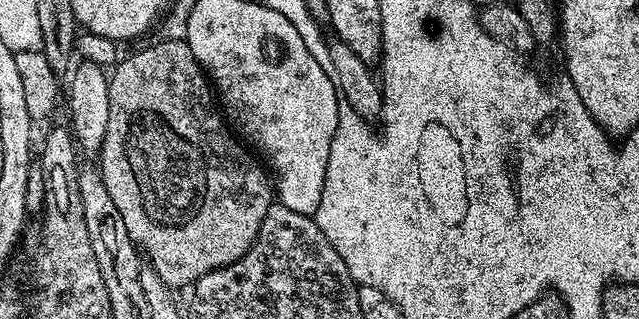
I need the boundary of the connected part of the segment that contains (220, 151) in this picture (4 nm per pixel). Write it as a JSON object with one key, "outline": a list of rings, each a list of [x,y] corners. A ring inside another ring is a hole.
{"outline":[[[170,38],[167,42],[146,46],[143,50],[128,55],[115,68],[114,74],[112,70],[109,80],[108,132],[104,132],[100,151],[100,159],[102,158],[100,169],[104,188],[108,188],[108,196],[112,196],[112,204],[116,204],[117,210],[120,211],[120,216],[124,220],[124,228],[128,228],[128,236],[135,246],[144,251],[149,265],[154,267],[160,280],[164,280],[164,284],[171,288],[177,288],[177,286],[193,287],[194,283],[199,282],[208,272],[212,272],[216,268],[224,268],[228,264],[240,260],[240,256],[244,256],[244,252],[248,252],[248,248],[252,248],[252,244],[260,232],[260,224],[264,224],[264,216],[276,198],[275,191],[272,189],[271,175],[264,169],[263,163],[235,137],[231,127],[224,121],[223,115],[216,105],[211,83],[208,81],[201,64],[196,60],[196,56],[192,56],[192,48],[184,40],[178,39],[177,42],[176,39]]]}

